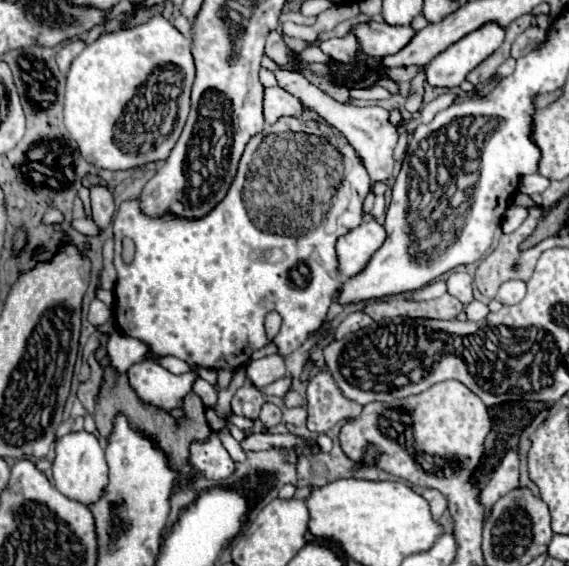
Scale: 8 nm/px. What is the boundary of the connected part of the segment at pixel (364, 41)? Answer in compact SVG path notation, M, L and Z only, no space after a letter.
M384 22L356 24L356 26L352 26L350 32L358 38L360 52L364 52L366 56L372 56L372 58L396 54L414 36L414 30L410 26L390 26Z

